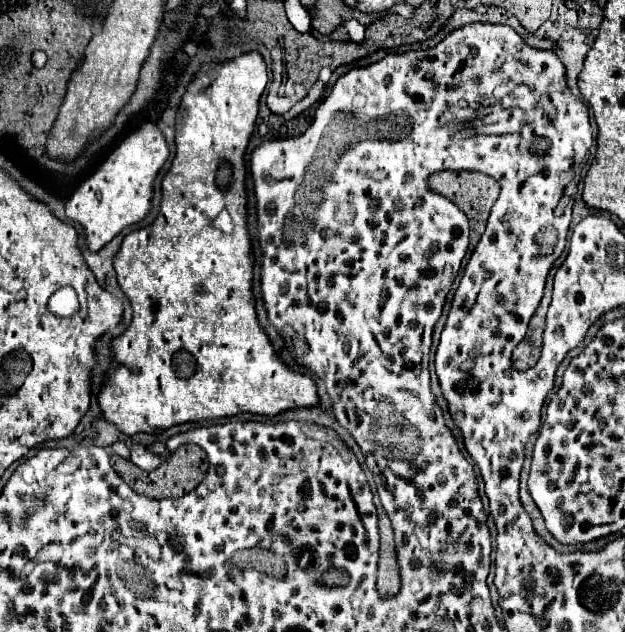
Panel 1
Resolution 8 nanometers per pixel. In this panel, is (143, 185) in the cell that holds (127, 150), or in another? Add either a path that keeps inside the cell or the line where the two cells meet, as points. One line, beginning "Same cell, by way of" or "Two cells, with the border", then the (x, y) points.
Same cell, by way of (143, 166)

